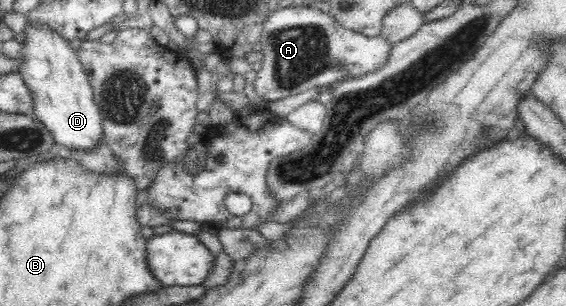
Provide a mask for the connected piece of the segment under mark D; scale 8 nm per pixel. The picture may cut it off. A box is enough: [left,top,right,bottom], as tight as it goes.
[18,21,103,149]

